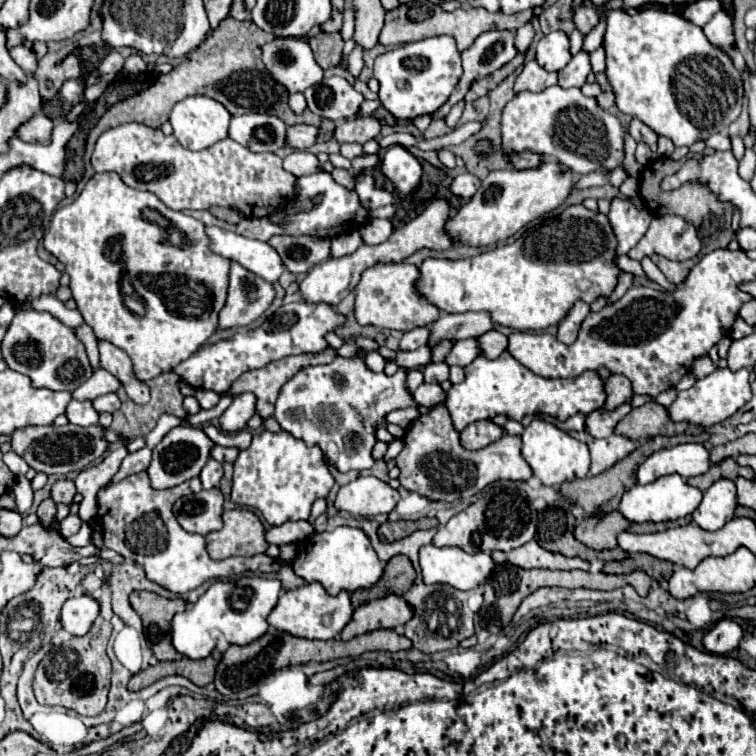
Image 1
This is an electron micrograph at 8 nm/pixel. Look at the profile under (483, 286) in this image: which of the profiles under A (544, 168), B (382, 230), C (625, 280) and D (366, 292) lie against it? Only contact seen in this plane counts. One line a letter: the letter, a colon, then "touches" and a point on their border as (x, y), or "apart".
A: touches (513, 237)
B: apart
C: touches (616, 284)
D: touches (421, 294)

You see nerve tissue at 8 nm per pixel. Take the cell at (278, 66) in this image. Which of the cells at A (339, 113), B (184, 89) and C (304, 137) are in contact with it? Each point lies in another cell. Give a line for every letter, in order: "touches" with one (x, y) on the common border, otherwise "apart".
A: touches (313, 84)
B: touches (267, 70)
C: apart

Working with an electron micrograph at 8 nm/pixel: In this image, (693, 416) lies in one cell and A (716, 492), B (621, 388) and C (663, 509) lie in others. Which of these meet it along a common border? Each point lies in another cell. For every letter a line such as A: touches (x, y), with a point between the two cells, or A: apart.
A: apart
B: apart
C: apart

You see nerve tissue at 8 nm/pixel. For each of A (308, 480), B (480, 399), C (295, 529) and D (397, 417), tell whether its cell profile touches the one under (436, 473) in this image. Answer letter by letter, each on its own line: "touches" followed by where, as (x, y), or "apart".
A: apart
B: touches (451, 418)
C: apart
D: touches (413, 422)

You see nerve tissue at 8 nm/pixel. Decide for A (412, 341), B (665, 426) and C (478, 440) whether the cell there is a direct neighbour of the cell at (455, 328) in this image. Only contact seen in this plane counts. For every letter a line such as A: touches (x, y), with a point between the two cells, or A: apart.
A: touches (428, 336)
B: apart
C: apart

